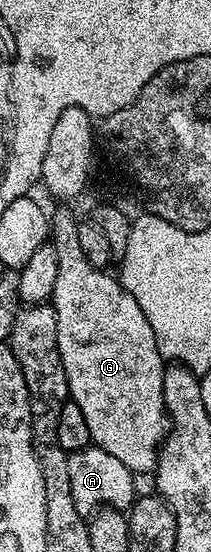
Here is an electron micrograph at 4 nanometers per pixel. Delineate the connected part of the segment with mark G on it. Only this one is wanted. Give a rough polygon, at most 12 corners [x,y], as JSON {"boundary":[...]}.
{"boundary":[[50,215],[50,302],[95,446],[155,472],[166,360],[138,301]]}

